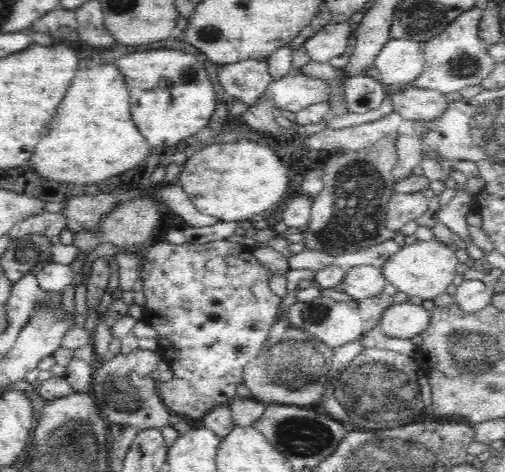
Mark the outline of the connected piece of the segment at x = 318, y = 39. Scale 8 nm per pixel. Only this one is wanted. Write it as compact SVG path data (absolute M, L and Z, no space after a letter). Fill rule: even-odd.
M331 22L323 31L311 36L304 46L311 59L320 63L328 62L332 57L347 54L352 45L354 27L351 23Z

